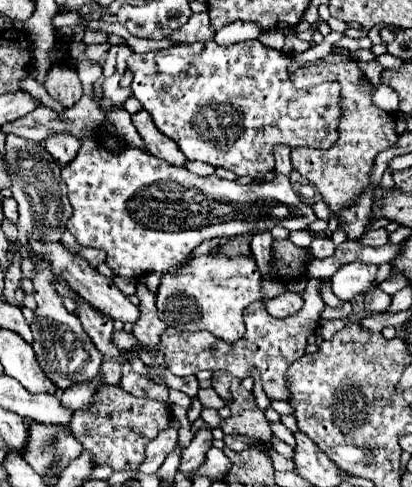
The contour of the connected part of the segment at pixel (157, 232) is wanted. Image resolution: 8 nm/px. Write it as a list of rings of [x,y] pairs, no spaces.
[[[98,137],[82,141],[82,149],[76,159],[62,169],[62,179],[68,185],[68,199],[74,209],[66,229],[80,245],[102,247],[108,253],[106,261],[110,269],[120,277],[136,279],[152,271],[174,271],[176,265],[180,265],[206,239],[236,237],[244,233],[254,235],[258,231],[270,231],[276,225],[294,231],[306,229],[312,221],[316,221],[312,207],[302,203],[286,175],[276,173],[272,181],[252,185],[226,181],[218,175],[200,177],[130,145],[124,145],[122,153],[114,155]]]

